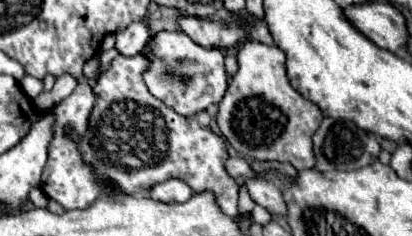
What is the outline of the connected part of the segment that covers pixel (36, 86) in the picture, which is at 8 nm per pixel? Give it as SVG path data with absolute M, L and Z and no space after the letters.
M27 74L27 76L21 80L21 88L23 88L23 92L25 92L29 98L37 98L37 96L43 92L43 80L33 78L33 76Z

